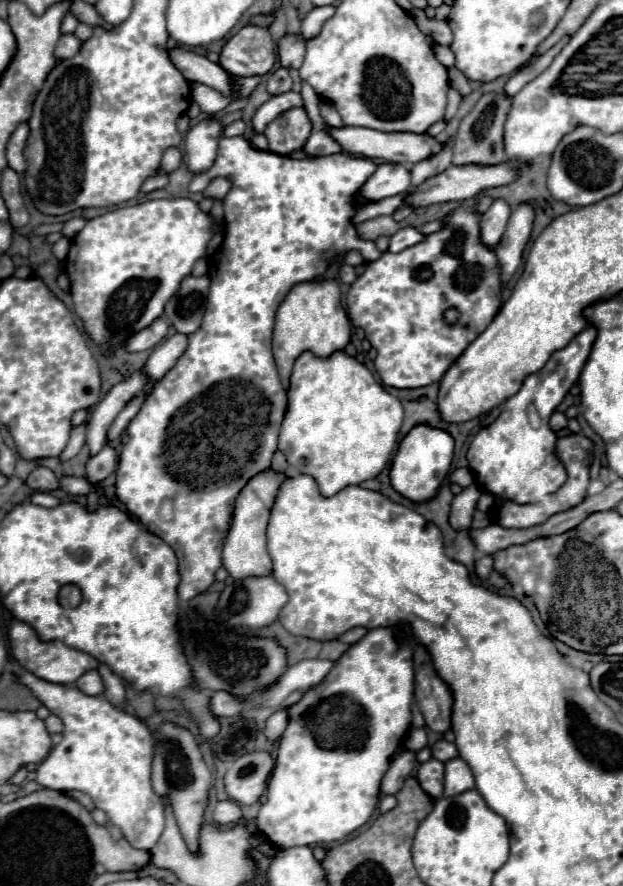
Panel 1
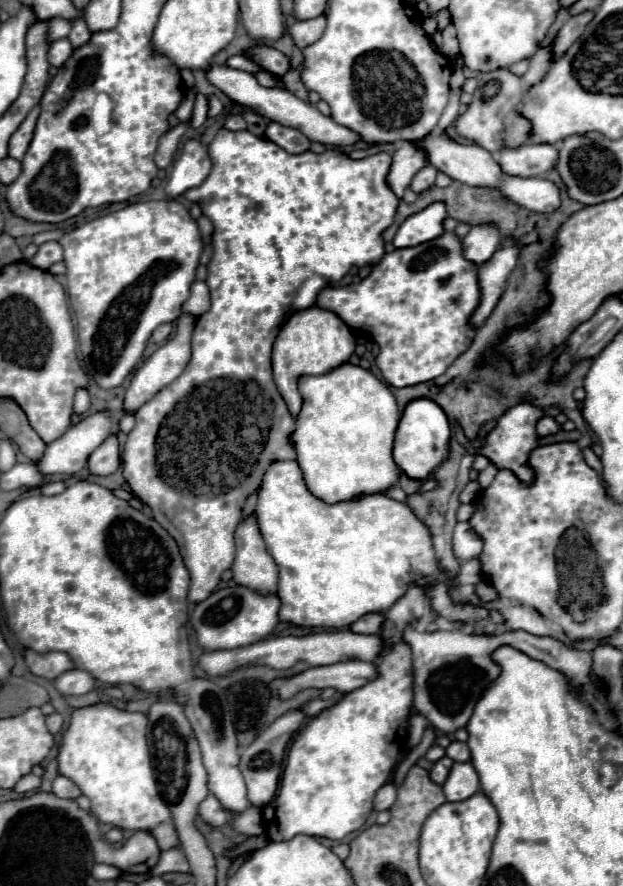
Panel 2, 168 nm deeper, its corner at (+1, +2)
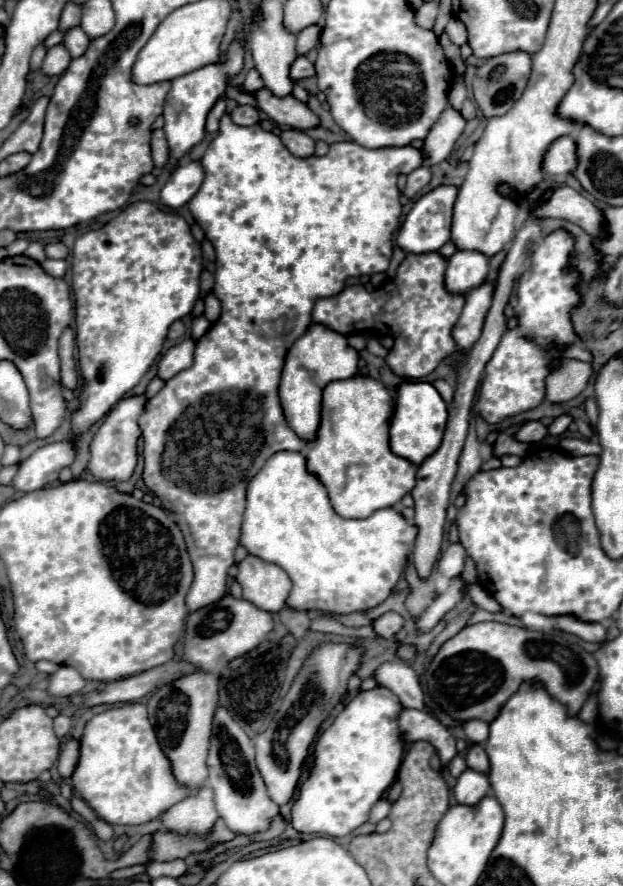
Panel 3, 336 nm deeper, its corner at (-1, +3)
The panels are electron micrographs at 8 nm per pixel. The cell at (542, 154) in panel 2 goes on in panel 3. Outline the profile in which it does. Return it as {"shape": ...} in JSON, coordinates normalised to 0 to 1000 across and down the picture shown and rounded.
{"shape":[[[905,152],[883,164],[873,177],[873,193],[886,200],[905,200],[921,195],[921,191],[925,191],[925,159],[918,152]]]}

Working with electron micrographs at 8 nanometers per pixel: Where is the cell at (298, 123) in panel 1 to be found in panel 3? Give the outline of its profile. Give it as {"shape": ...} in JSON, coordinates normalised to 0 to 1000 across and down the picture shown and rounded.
{"shape":[[[465,146],[465,148],[456,148],[449,155],[469,175],[475,175],[475,177],[504,175],[504,157],[494,155],[491,150],[485,150],[478,146]]]}

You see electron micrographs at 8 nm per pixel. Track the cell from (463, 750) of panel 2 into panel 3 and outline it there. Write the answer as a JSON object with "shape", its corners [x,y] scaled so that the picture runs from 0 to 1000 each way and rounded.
{"shape":[[[758,841],[758,843],[751,845],[748,861],[751,861],[751,866],[754,866],[754,868],[761,868],[761,870],[767,870],[767,872],[783,875],[783,870],[787,870],[783,852],[780,852],[780,848],[777,848],[770,841]]]}

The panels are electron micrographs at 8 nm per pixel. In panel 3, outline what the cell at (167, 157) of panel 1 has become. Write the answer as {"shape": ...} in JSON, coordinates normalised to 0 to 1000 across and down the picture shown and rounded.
{"shape":[[[247,146],[247,148],[244,148],[241,166],[244,166],[247,186],[260,191],[260,188],[270,184],[270,161],[266,161],[266,157],[263,157],[263,148],[260,148],[260,146]]]}

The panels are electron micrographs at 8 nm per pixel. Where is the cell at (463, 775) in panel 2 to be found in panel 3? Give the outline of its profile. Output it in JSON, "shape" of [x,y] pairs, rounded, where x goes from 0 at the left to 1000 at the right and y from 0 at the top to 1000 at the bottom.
{"shape":[[[748,868],[729,888],[729,900],[742,909],[764,909],[764,904],[777,902],[780,895],[787,893],[787,881],[780,875]]]}

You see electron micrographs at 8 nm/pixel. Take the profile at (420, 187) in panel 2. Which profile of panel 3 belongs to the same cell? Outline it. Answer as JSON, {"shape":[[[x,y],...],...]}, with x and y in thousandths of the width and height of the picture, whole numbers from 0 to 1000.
{"shape":[[[674,188],[674,191],[665,191],[658,198],[655,198],[655,204],[652,204],[652,213],[645,216],[645,220],[652,220],[655,225],[661,225],[671,216],[677,216],[677,211],[684,211],[693,202],[693,195],[687,188]]]}

